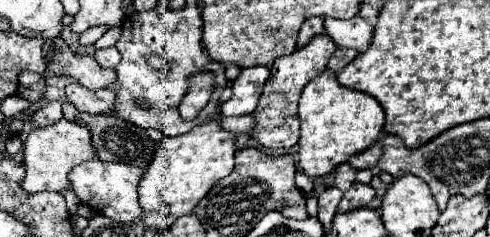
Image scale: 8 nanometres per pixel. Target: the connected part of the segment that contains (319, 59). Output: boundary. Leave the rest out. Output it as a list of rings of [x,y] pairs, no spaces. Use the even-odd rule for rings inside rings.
[[[316,35],[312,43],[306,43],[304,47],[296,49],[292,55],[276,59],[272,65],[272,75],[264,85],[264,91],[260,95],[258,107],[254,111],[256,117],[256,129],[252,133],[254,139],[258,139],[264,147],[270,149],[282,149],[282,147],[292,147],[298,143],[300,137],[300,123],[298,123],[298,99],[308,81],[312,81],[316,75],[320,75],[326,69],[326,63],[330,55],[336,51],[336,45],[328,35]]]

